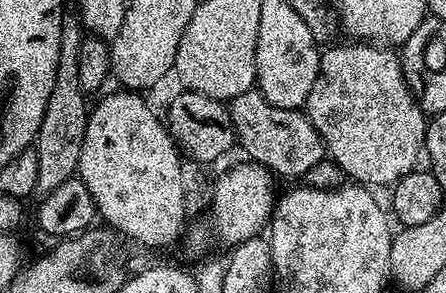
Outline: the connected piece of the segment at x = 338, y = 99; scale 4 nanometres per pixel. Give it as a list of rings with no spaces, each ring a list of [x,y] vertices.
[[[368,42],[345,43],[349,44],[341,44],[338,48],[329,46],[321,52],[319,74],[315,86],[311,86],[304,111],[321,136],[328,159],[333,159],[353,179],[350,181],[361,186],[392,186],[418,167],[417,159],[422,159],[425,147],[427,116],[407,86],[396,51]]]

